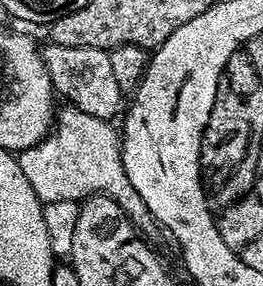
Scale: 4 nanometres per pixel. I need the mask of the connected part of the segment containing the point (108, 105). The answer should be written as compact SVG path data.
M52 43L46 46L41 49L41 58L45 60L54 90L60 96L62 93L66 97L64 100L80 111L112 122L116 113L118 116L122 112L123 94L119 91L108 52L95 47L63 47Z

